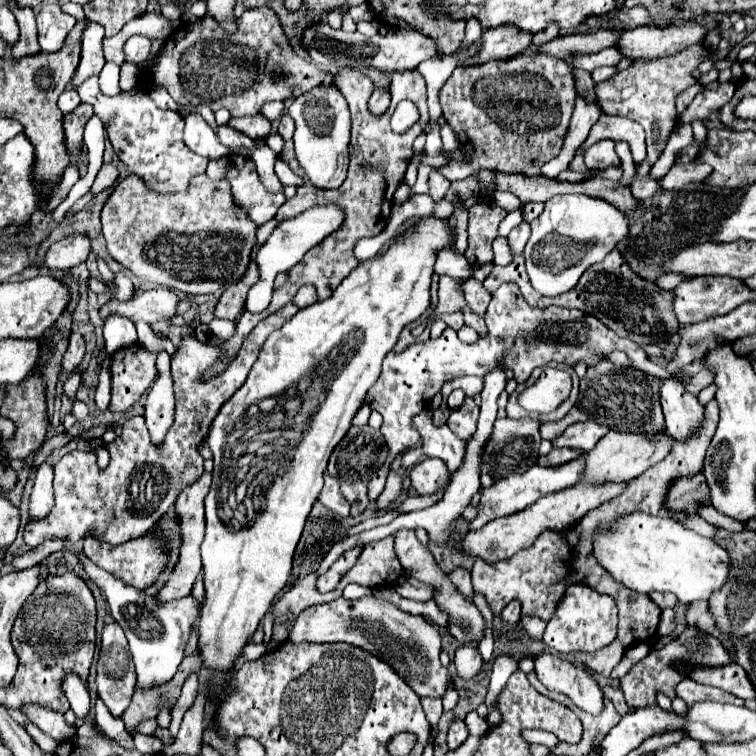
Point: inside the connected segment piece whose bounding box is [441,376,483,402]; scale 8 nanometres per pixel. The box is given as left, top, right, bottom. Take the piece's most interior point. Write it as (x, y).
(471, 385)

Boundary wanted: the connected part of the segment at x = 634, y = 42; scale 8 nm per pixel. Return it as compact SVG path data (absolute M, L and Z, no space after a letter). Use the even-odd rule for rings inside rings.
M638 26L634 30L626 30L616 48L622 52L624 58L638 62L638 60L656 60L664 56L672 56L680 52L684 46L694 44L706 32L698 26L686 28L654 28L654 26Z

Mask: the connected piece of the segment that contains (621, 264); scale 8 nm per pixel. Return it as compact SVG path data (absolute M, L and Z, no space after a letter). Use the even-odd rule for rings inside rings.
M616 250L610 252L600 264L594 264L592 268L588 268L582 274L582 278L578 280L578 284L572 288L572 292L566 292L560 296L540 296L540 292L536 292L532 288L528 276L526 276L525 259L522 254L514 256L510 266L494 266L490 276L482 284L492 292L504 282L516 282L522 296L526 298L526 302L532 308L566 306L566 308L576 308L576 310L588 312L588 314L596 316L598 320L602 320L618 336L630 338L640 346L664 344L670 336L674 336L678 332L678 322L676 322L676 316L672 310L672 292L664 292L664 290L656 288L652 282L640 280L640 276L636 276L630 270L630 266L622 258L622 254Z

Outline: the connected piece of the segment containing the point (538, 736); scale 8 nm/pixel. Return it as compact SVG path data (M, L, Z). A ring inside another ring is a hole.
M526 729L522 731L522 736L528 743L542 744L548 748L554 747L559 742L554 734L542 730Z

